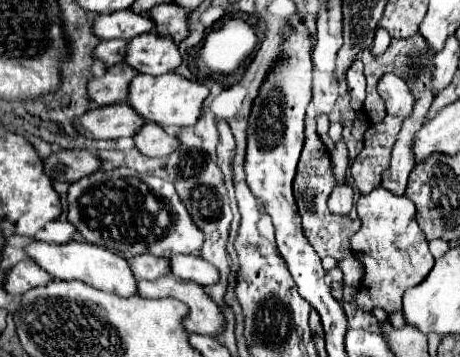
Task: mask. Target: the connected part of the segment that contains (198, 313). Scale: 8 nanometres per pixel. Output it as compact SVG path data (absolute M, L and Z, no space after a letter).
M162 276L162 280L154 280L154 282L140 282L140 296L144 298L176 298L180 302L184 302L190 308L190 316L186 318L186 330L190 334L206 334L206 336L218 336L224 332L226 326L226 318L220 310L220 306L208 296L208 292L198 286L196 282L188 282L176 276Z

